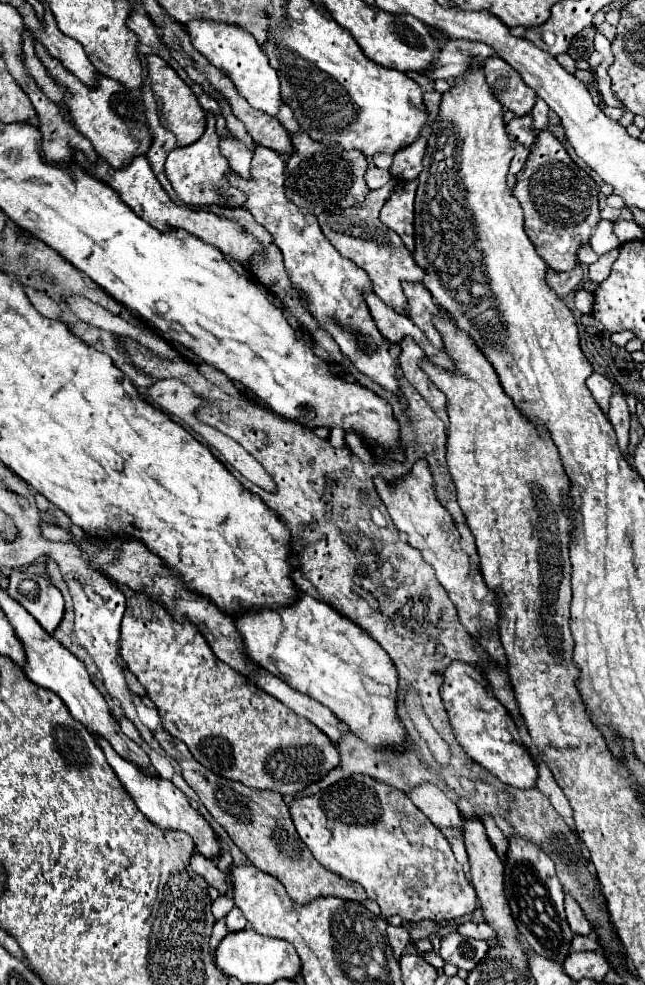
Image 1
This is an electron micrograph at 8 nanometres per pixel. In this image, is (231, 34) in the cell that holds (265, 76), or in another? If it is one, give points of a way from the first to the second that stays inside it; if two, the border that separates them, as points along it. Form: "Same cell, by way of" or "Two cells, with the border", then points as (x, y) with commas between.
Same cell, by way of (266, 75)

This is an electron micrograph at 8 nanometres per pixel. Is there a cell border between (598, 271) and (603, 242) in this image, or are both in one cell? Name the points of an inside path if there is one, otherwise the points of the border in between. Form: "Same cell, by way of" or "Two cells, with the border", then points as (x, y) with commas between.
Two cells, with the border (598, 256), (604, 255), (605, 253), (609, 253), (609, 251), (612, 251), (613, 249), (618, 249)

